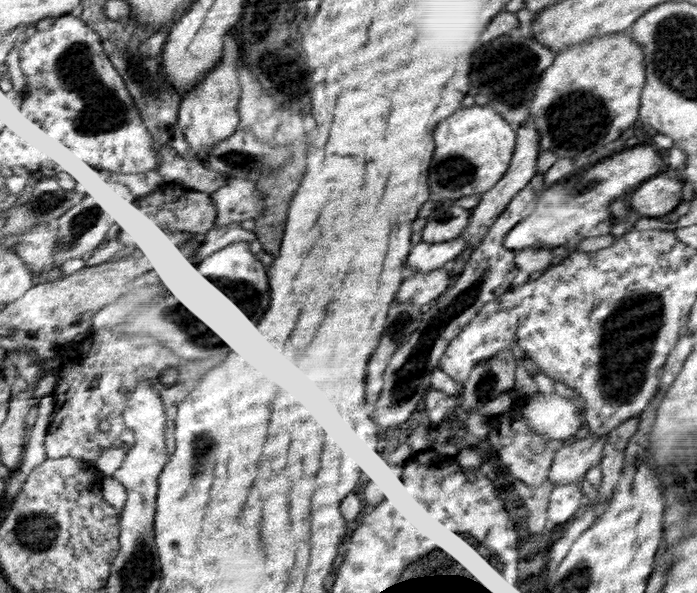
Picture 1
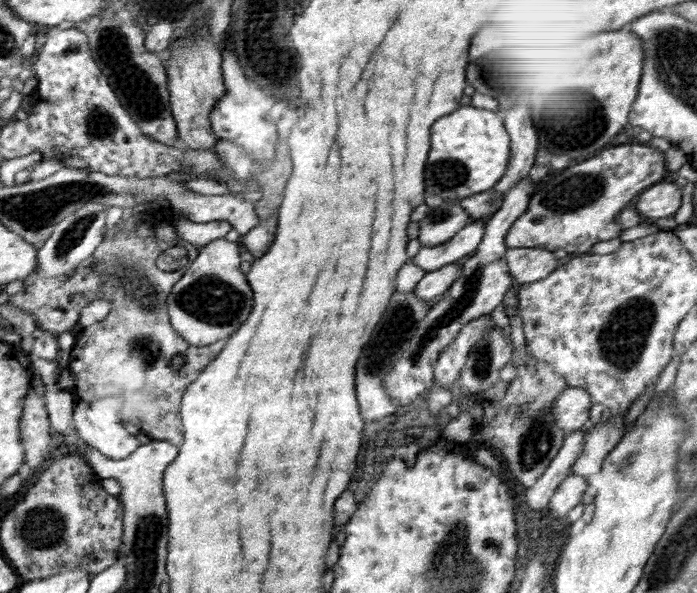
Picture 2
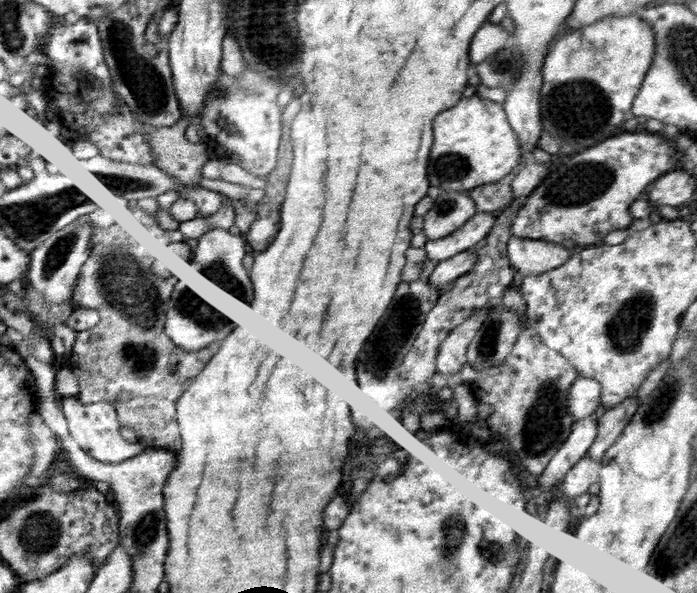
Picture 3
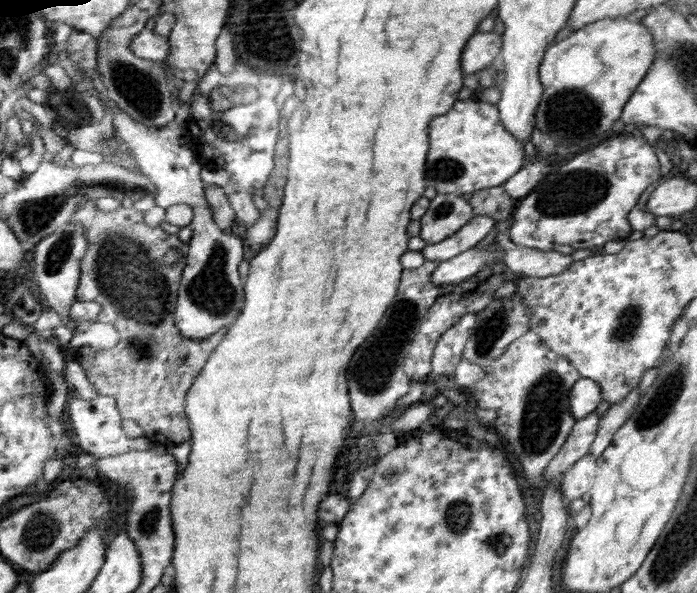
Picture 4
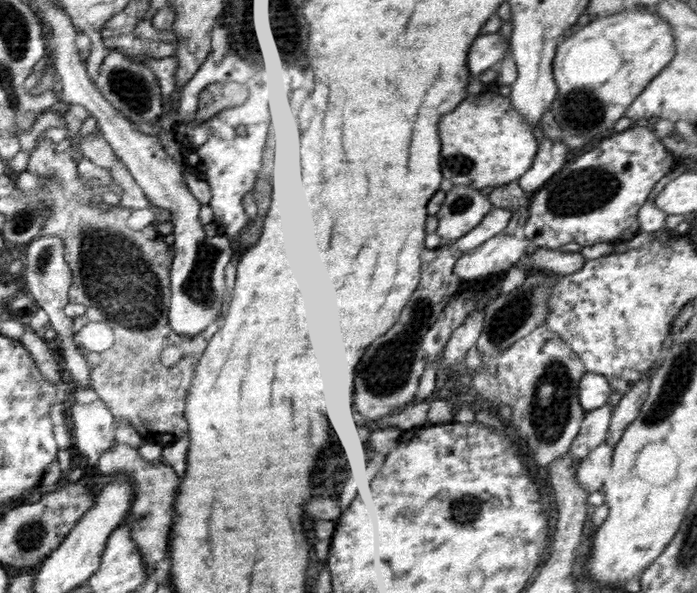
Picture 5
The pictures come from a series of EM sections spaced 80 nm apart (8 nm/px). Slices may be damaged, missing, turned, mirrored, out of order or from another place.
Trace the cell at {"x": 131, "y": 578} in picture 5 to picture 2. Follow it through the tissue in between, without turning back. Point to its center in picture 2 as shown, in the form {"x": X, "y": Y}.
{"x": 104, "y": 587}

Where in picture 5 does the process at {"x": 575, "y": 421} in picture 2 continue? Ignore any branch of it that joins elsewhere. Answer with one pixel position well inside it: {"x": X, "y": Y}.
{"x": 595, "y": 390}

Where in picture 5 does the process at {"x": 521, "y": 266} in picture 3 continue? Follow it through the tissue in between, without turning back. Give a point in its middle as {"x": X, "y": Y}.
{"x": 557, "y": 262}

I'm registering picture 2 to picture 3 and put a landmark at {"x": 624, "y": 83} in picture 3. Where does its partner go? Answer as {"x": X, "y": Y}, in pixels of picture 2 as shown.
{"x": 618, "y": 91}

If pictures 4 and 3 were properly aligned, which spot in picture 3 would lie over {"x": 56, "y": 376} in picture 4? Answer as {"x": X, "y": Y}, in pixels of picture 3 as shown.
{"x": 51, "y": 383}

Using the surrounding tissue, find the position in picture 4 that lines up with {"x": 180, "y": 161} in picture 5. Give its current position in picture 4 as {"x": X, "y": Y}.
{"x": 191, "y": 159}

